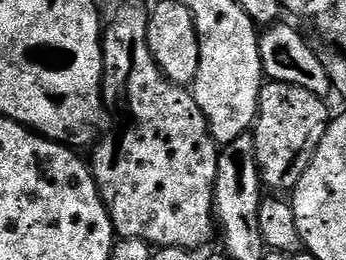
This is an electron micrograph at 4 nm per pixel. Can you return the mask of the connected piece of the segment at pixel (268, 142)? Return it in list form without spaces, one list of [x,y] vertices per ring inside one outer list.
[[[266,82],[257,103],[257,118],[251,128],[254,139],[254,157],[260,182],[273,193],[289,193],[311,165],[313,154],[323,141],[329,128],[330,104],[307,89],[299,89],[290,83]]]

